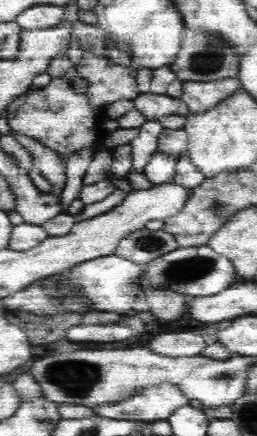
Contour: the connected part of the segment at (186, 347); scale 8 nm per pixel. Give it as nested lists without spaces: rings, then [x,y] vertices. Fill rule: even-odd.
[[[164,332],[154,337],[147,346],[164,356],[198,356],[206,348],[206,340],[194,332]]]

